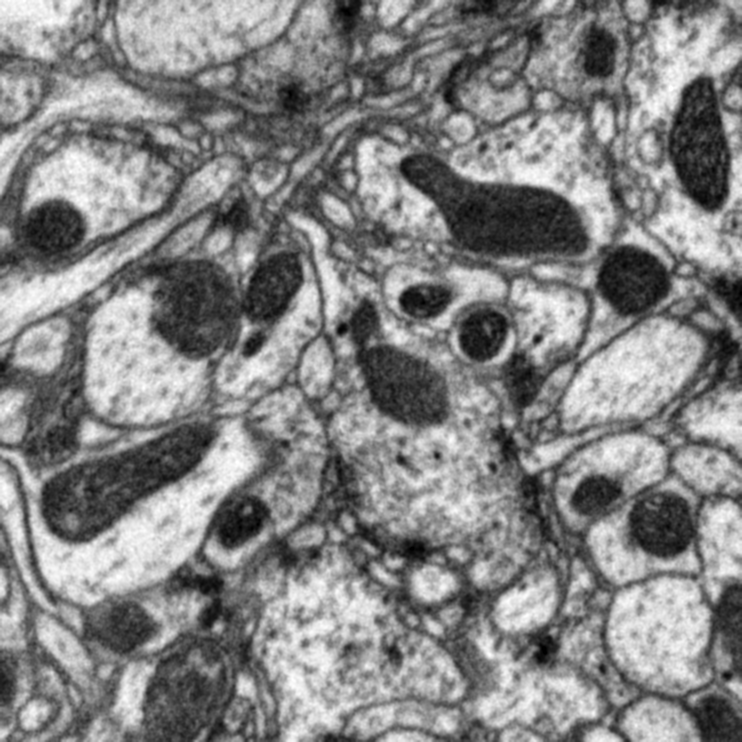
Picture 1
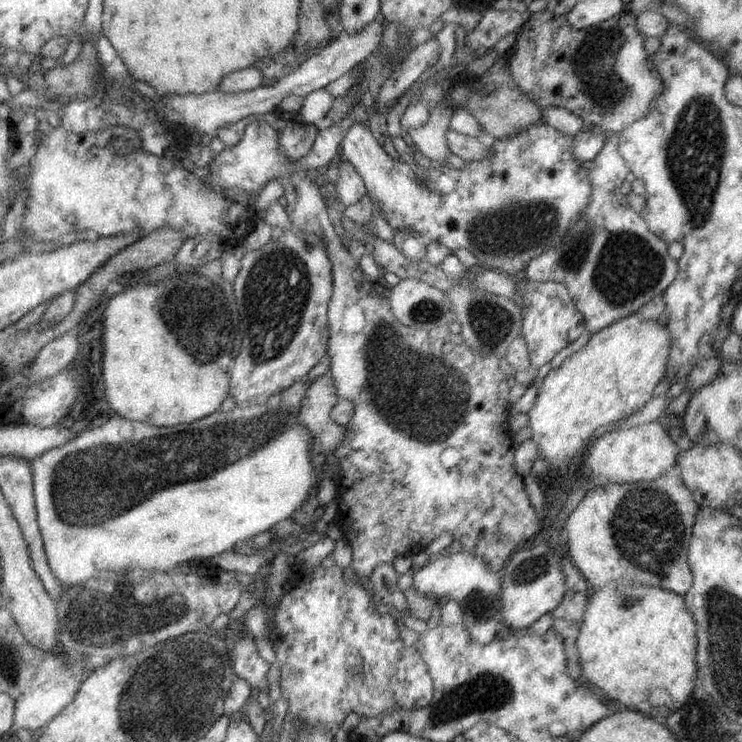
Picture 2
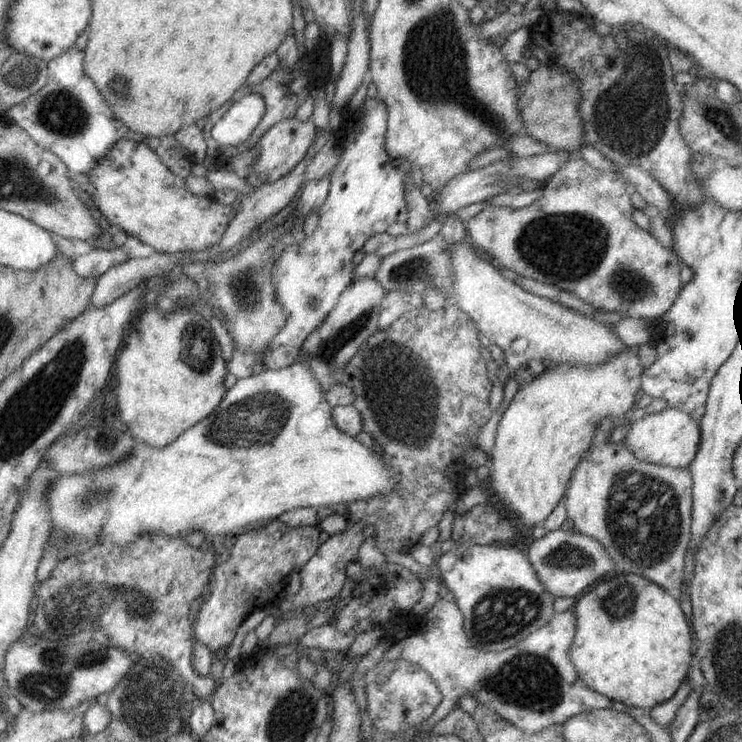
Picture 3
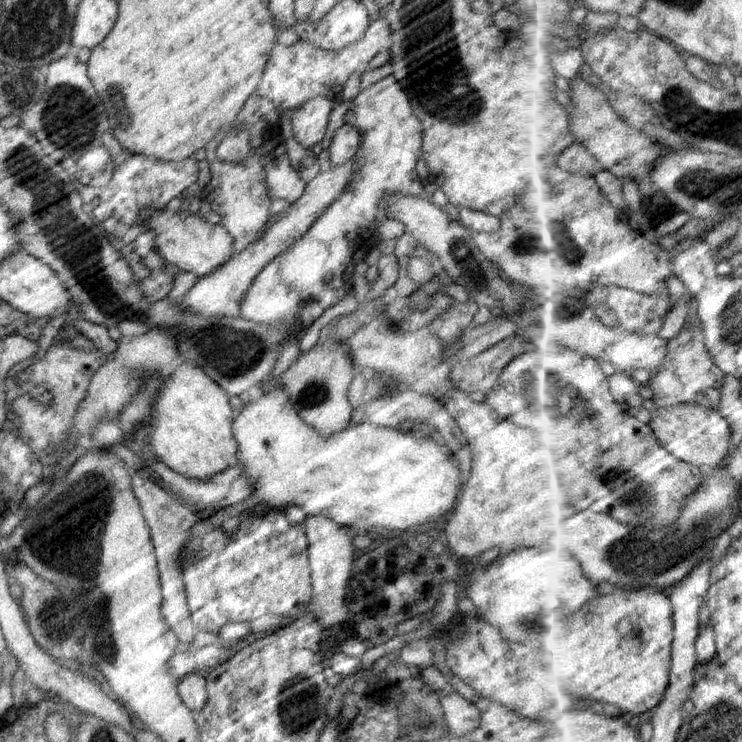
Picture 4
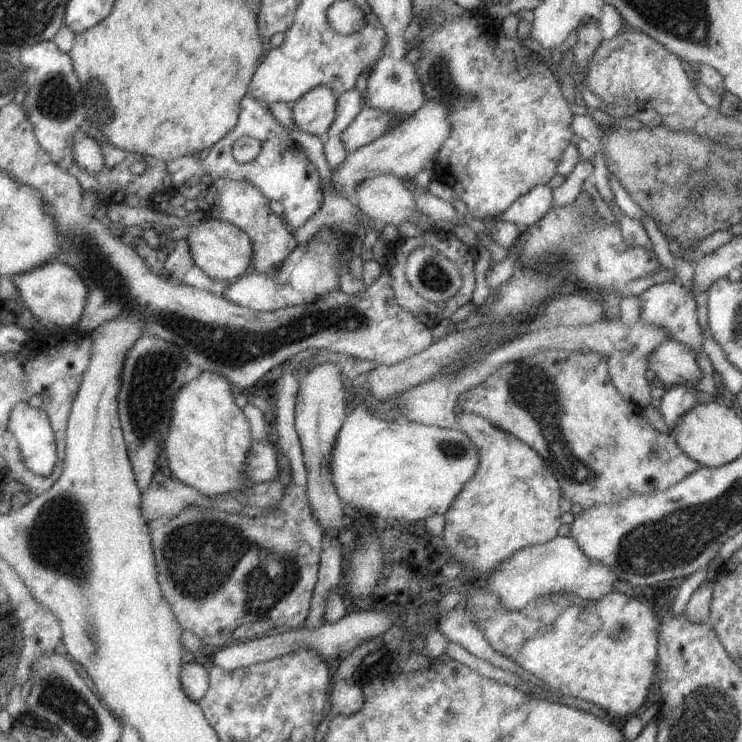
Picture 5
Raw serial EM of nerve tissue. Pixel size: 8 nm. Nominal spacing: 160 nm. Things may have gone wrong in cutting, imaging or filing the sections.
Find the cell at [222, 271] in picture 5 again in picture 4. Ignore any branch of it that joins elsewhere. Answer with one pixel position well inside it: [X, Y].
[184, 239]

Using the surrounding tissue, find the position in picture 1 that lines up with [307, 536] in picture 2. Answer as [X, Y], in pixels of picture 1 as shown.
[303, 520]

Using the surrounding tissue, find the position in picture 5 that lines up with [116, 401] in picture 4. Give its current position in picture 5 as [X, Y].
[116, 400]

